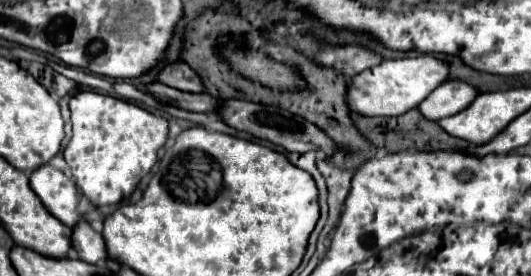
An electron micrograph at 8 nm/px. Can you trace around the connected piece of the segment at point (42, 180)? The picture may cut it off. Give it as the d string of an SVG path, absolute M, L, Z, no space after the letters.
M42 165L40 169L32 171L30 175L30 187L40 197L44 207L64 225L74 227L78 221L78 195L76 185L72 179L68 179L60 169L54 169L52 165Z

